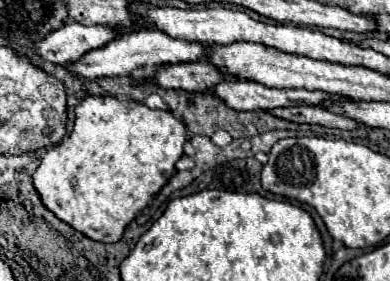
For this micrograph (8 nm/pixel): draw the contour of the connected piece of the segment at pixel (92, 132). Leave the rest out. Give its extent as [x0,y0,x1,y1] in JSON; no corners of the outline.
[33,96,187,242]

